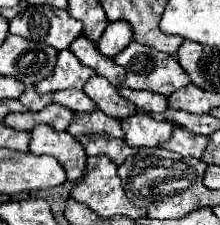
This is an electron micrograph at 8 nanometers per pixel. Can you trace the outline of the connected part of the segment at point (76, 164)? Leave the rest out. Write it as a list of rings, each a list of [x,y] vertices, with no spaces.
[[[36,125],[30,131],[30,153],[34,155],[54,155],[64,167],[68,181],[78,181],[86,169],[86,153],[80,141],[76,141],[68,131],[52,131],[50,125]]]

